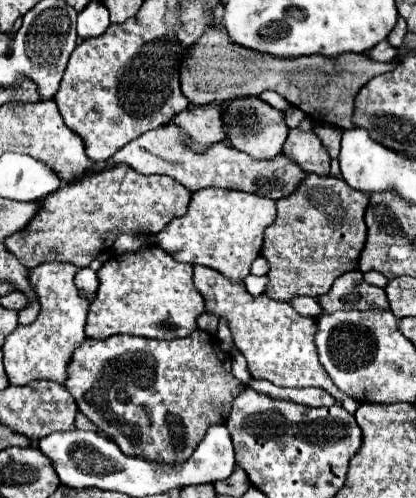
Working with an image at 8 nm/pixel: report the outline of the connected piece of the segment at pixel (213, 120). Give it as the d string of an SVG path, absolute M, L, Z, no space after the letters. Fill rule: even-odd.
M221 104L213 108L191 108L173 118L173 124L181 126L193 138L193 150L203 150L213 142L225 138L221 130Z

